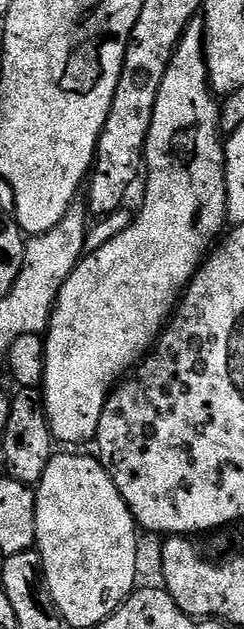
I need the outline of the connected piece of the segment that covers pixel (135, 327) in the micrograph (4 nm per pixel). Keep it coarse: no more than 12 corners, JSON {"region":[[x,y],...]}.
{"region":[[205,19],[168,62],[146,197],[44,336],[50,435],[93,441],[227,227]]}

